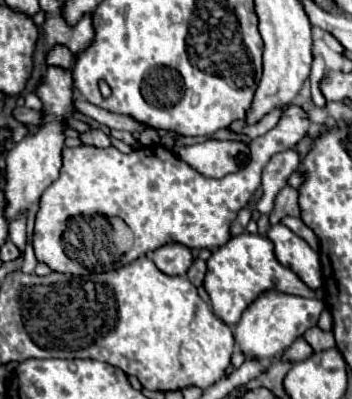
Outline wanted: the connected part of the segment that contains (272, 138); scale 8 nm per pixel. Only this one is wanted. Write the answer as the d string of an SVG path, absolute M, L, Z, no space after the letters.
M287 105L279 125L253 141L249 165L223 179L209 179L197 173L161 145L141 147L129 155L115 147L65 147L61 175L45 189L39 201L33 237L35 255L53 271L81 275L87 271L113 271L113 267L131 263L135 257L165 243L215 251L229 241L229 227L261 185L261 171L267 161L275 153L291 149L307 133L309 125L297 105Z

